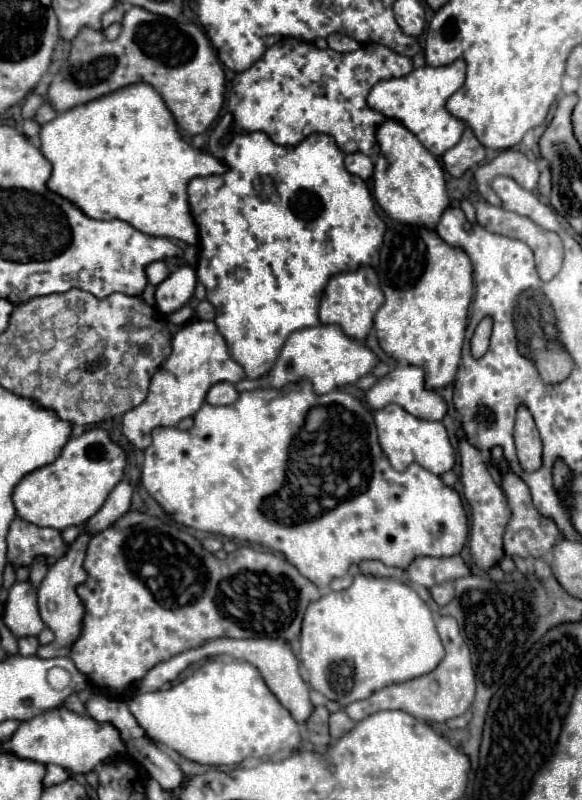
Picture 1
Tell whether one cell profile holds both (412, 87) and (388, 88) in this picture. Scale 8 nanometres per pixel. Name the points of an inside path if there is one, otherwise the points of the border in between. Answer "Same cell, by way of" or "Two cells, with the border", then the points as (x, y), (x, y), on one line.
Same cell, by way of (400, 86)

